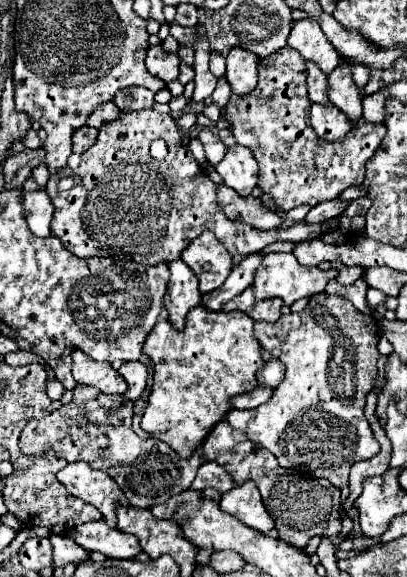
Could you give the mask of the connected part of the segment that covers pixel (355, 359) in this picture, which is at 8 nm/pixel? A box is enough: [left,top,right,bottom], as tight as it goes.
[227,294,381,486]

